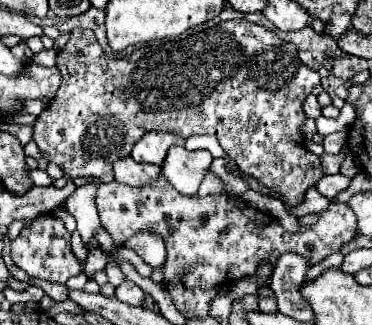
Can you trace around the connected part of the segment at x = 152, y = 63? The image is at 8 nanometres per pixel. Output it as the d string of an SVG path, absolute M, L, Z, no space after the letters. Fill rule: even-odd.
M228 20L180 40L144 44L128 58L116 60L104 54L92 30L76 28L70 32L68 44L58 52L56 66L62 72L60 94L56 102L36 118L32 140L48 162L60 166L66 178L96 176L102 182L112 182L112 164L130 156L132 146L152 130L172 132L180 138L212 134L242 172L276 188L286 198L286 204L296 206L304 200L306 190L316 186L322 178L320 158L306 150L302 142L302 126L306 122L302 104L312 88L320 84L320 74L300 64L296 54L294 44L280 40L266 28Z

